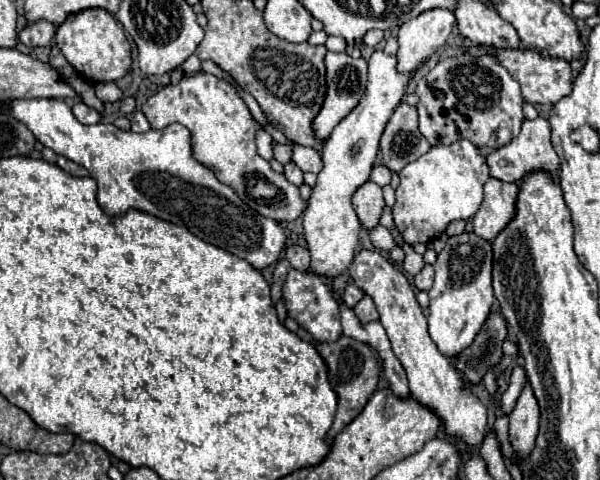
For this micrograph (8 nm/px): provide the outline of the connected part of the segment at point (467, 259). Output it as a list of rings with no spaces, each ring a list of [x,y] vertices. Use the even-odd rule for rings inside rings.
[[[452,236],[434,264],[436,276],[430,290],[428,328],[430,338],[446,358],[456,358],[470,346],[494,308],[492,292],[492,244],[480,236]]]

